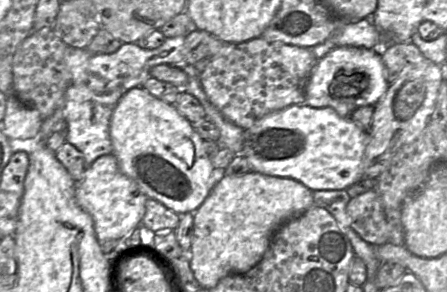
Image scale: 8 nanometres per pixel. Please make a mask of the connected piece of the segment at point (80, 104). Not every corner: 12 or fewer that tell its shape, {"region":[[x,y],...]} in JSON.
{"region":[[185,35],[155,49],[123,43],[112,54],[68,46],[62,105],[43,119],[86,166],[113,152],[110,122],[150,70],[184,68]]}

